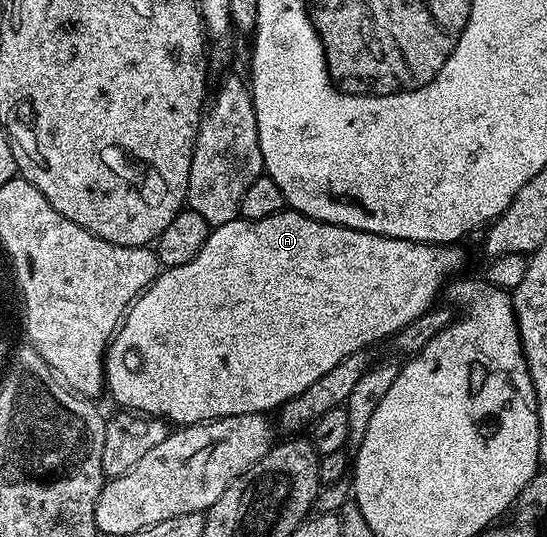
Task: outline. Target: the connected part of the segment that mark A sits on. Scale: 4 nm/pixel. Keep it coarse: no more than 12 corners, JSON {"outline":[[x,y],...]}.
{"outline":[[215,226],[104,354],[176,427],[271,414],[395,338],[455,244]]}

